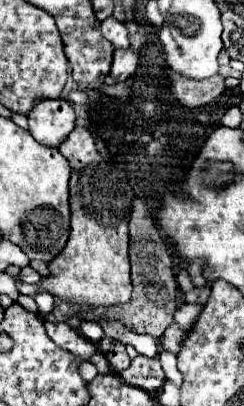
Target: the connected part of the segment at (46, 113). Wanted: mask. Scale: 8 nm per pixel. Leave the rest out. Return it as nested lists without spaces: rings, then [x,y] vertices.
[[[41,98],[29,112],[29,132],[45,146],[57,148],[73,128],[75,112],[71,104],[61,98]]]

